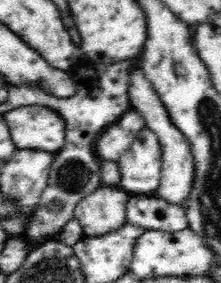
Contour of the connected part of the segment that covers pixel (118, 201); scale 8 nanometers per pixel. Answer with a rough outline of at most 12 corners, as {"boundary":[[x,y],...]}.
{"boundary":[[99,188],[79,201],[84,234],[101,236],[125,225],[131,194]]}

